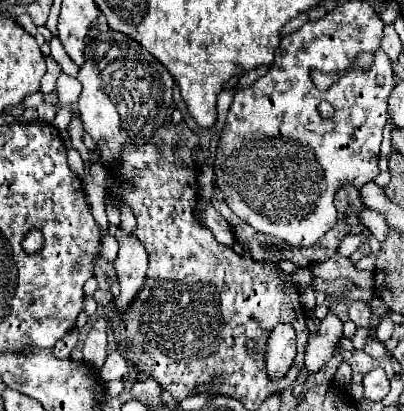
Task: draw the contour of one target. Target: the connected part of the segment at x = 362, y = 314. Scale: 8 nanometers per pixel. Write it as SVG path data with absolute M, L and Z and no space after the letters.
M352 301L350 319L356 323L356 327L368 327L370 325L370 305L366 301Z

